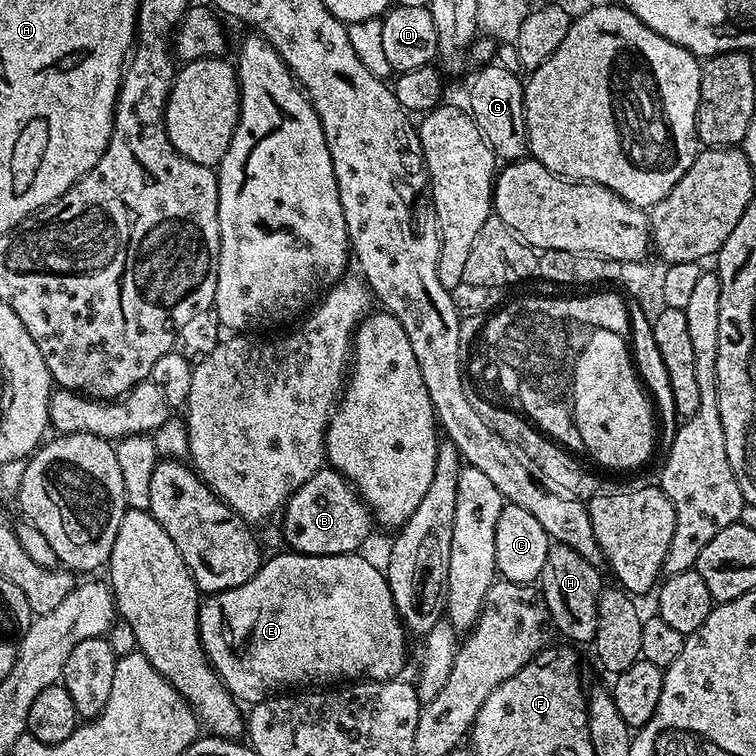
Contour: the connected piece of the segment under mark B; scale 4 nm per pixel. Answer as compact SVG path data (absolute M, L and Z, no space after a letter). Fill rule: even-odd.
M325 466L314 474L306 483L298 488L282 509L284 516L284 540L293 552L301 552L307 556L337 556L338 554L359 553L364 539L374 529L374 517L368 511L367 504L360 499L355 488L331 466Z

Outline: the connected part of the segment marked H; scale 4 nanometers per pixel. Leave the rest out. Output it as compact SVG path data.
M553 543L546 554L546 566L542 566L538 591L548 607L553 629L559 635L561 632L568 639L565 641L573 645L591 645L595 641L598 630L598 598L602 591L600 571L597 565L586 562L578 550L570 550L570 546L565 544Z

